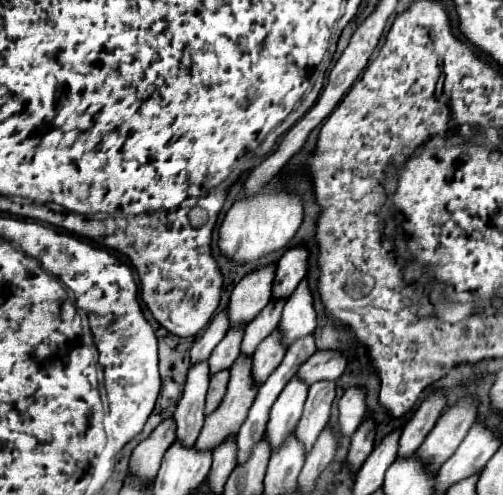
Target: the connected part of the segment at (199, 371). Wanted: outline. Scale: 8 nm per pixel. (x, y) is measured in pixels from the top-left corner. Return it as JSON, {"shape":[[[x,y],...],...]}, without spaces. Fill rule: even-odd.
{"shape":[[[198,361],[190,367],[184,393],[174,413],[178,423],[176,437],[182,443],[194,445],[198,439],[198,433],[202,429],[202,419],[204,419],[204,397],[208,389],[208,379],[210,379],[210,369],[206,361]]]}

